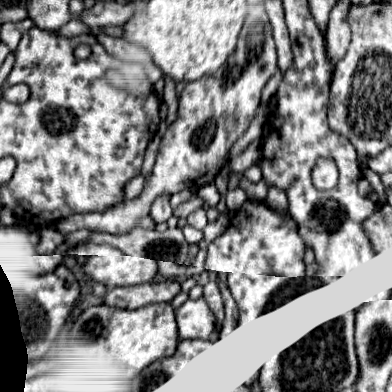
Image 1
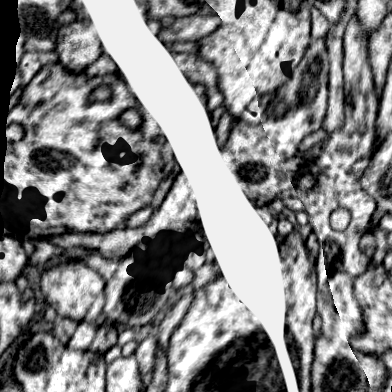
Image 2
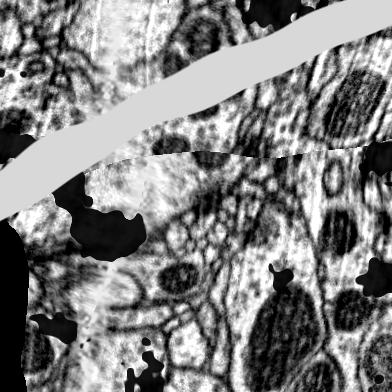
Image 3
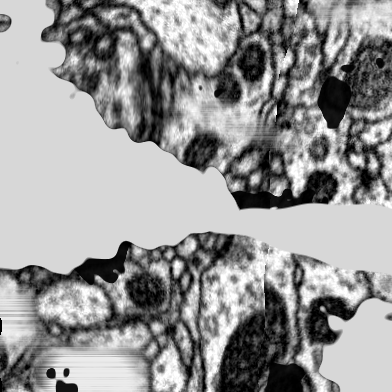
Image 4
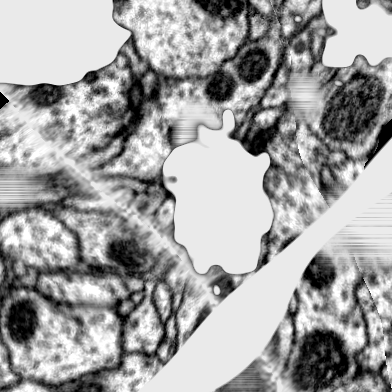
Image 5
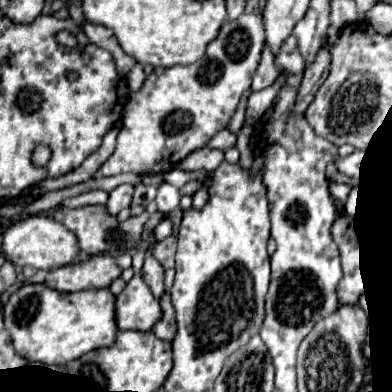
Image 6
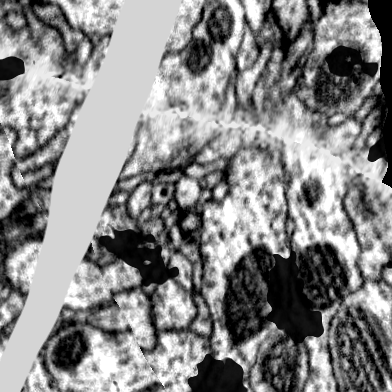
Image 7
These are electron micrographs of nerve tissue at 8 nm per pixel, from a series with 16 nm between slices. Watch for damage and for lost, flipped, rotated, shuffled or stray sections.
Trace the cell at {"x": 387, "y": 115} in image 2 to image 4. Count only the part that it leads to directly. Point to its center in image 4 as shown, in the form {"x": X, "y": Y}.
{"x": 336, "y": 37}

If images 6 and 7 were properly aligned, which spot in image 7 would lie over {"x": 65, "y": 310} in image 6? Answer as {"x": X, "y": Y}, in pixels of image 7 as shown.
{"x": 113, "y": 350}

